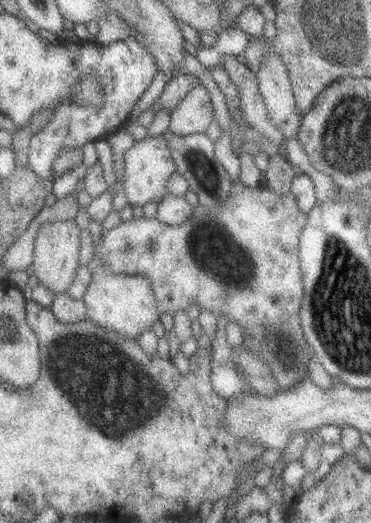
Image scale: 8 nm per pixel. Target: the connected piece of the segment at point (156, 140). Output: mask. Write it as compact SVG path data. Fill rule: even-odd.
M146 136L132 144L123 154L124 167L122 178L122 193L126 197L126 205L142 206L144 203L158 203L165 194L165 183L173 174L174 166L170 159L166 140L160 136Z

